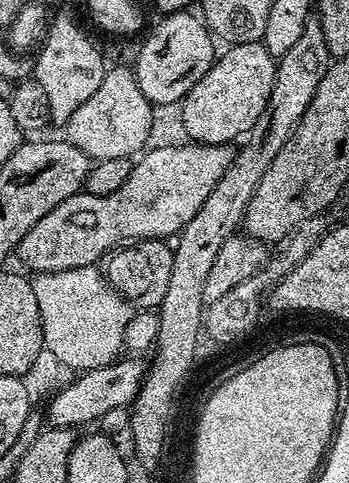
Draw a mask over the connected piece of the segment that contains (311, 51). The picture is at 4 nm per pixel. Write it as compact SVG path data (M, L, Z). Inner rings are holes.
M315 19L308 21L305 31L301 31L301 39L297 39L297 43L293 43L293 47L289 47L289 51L278 58L273 91L261 119L257 119L251 132L238 146L225 175L217 183L217 187L213 187L201 211L197 211L197 215L189 219L174 242L173 275L169 275L165 299L161 299L157 306L159 339L153 351L155 362L146 370L143 386L129 407L131 445L135 448L134 460L139 465L144 462L149 464L149 461L154 462L159 457L172 393L184 388L183 380L192 375L195 369L191 363L191 344L195 339L196 321L203 321L205 279L209 279L209 271L213 271L213 259L217 259L217 251L221 251L226 241L236 236L238 229L235 228L244 224L247 204L249 199L253 199L253 191L257 191L257 183L261 183L261 177L265 175L265 171L269 171L269 165L273 163L273 159L277 159L277 153L293 135L301 115L305 115L309 103L313 103L317 85L321 83L332 60L322 24Z

